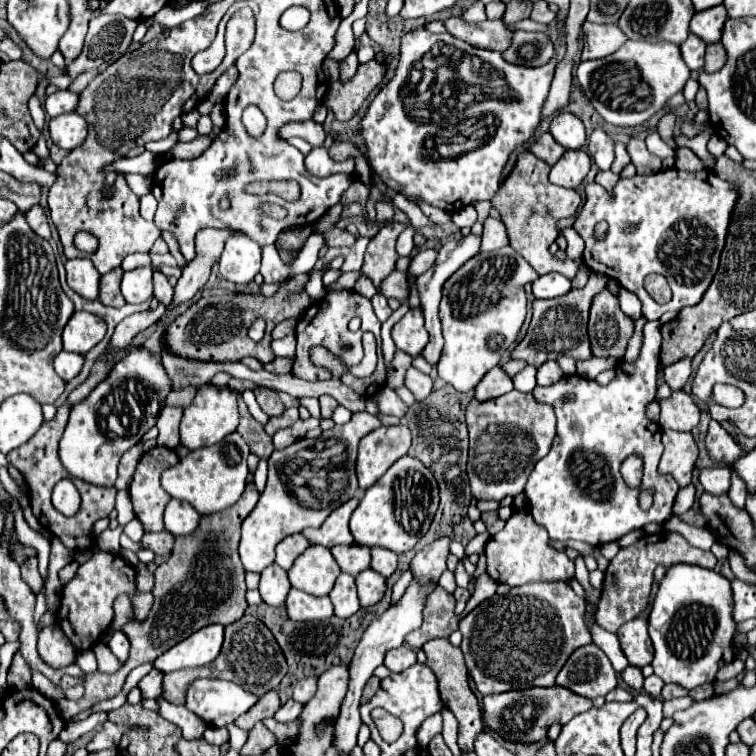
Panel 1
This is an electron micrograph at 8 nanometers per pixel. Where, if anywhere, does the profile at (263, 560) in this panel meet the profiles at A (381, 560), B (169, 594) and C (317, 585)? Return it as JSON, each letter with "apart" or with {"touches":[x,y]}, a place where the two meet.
{"A":"apart","B":{"touches":[240,533]},"C":"apart"}

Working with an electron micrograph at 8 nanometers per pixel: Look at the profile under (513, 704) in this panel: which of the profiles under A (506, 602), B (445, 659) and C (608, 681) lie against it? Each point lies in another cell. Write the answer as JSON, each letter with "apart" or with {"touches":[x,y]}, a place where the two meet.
{"A":{"touches":[519,689]},"B":{"touches":[482,723]},"C":{"touches":[572,692]}}

